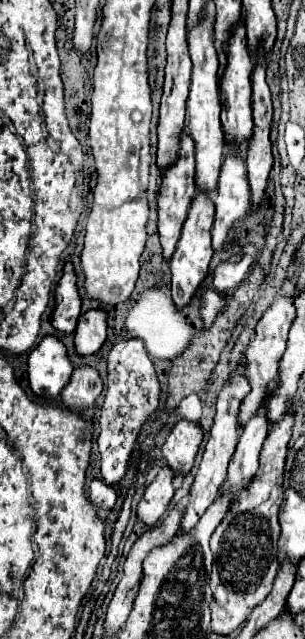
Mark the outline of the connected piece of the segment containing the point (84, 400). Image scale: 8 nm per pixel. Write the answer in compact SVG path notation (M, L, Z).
M79 366L73 370L69 384L61 390L61 400L71 408L93 406L103 390L99 372L93 366Z

